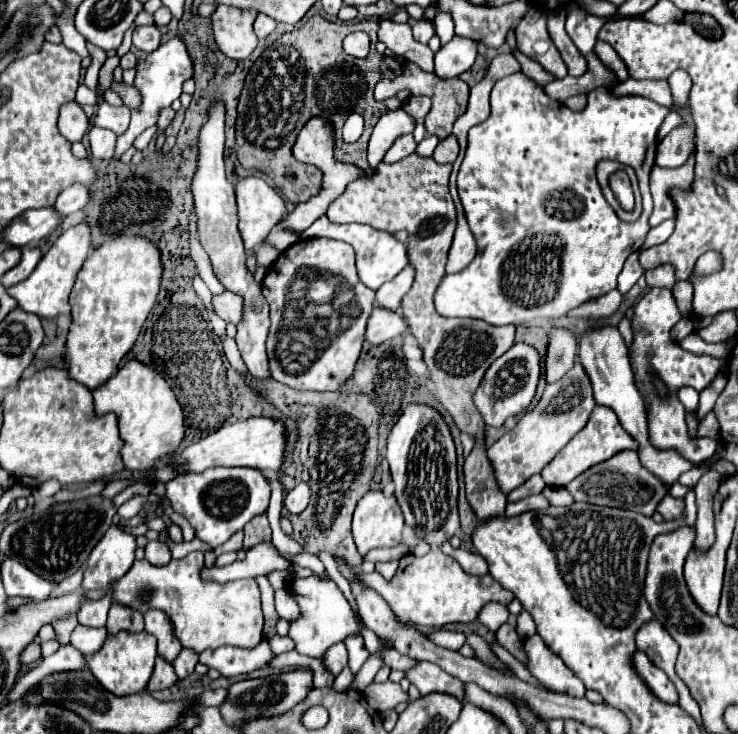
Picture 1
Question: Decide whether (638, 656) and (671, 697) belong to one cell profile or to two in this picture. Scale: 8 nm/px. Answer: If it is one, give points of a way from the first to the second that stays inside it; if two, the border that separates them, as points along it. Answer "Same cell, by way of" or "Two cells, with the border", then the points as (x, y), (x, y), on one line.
Same cell, by way of (659, 688)

